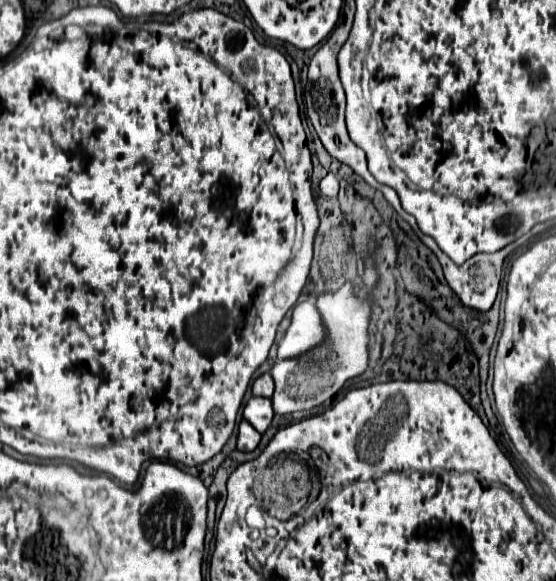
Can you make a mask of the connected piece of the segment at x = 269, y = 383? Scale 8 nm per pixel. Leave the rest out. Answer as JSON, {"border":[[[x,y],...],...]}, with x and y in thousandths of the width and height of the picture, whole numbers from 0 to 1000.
{"border":[[[471,644],[468,651],[457,654],[453,661],[453,675],[457,682],[475,682],[475,685],[489,685],[493,678],[493,654],[486,644]]]}

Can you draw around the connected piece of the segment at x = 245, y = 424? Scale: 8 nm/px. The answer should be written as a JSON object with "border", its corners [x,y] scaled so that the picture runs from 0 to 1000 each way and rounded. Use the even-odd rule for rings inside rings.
{"border":[[[446,723],[432,726],[428,737],[428,775],[435,778],[453,778],[468,764],[468,747],[457,740],[457,733]]]}

